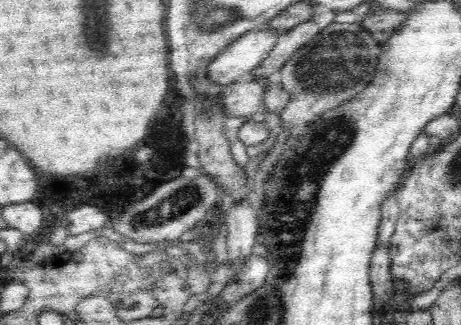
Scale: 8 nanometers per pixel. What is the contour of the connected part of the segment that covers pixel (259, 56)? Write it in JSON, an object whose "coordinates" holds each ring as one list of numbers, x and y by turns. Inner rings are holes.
{"coordinates":[[265,27,245,33,207,64,206,76,219,83,219,86,227,86,248,77,248,73,261,64,263,59,267,59,277,39,287,31]]}

